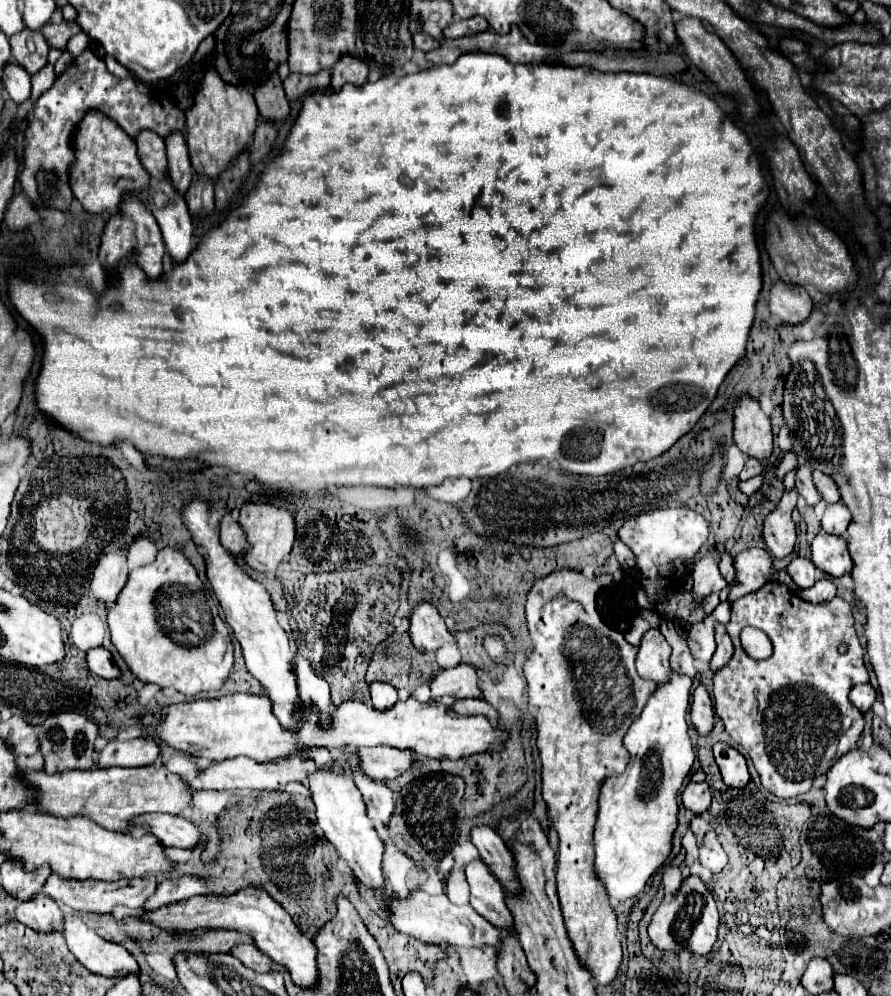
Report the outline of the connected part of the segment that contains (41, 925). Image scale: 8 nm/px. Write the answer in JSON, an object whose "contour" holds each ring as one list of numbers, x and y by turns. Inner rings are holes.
{"contour":[[37,894,29,902,21,902,15,910,15,916,19,922,39,932,53,932,57,930,55,924,63,924,63,914,57,902,45,894]]}

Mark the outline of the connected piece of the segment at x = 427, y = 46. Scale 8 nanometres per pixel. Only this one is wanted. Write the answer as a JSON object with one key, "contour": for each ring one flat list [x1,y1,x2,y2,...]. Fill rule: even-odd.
{"contour":[[415,34,413,36,413,44,415,44,415,48,419,48,419,50,423,50,423,52,431,52,431,50,435,50,437,46,441,46,441,40,437,40,437,38,433,38,433,36,429,36,429,34]]}

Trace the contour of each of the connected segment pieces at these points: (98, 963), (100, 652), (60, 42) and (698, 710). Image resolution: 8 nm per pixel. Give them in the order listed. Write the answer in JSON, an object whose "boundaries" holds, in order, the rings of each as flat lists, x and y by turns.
{"boundaries":[[[65,914,63,928,65,942,75,958,91,972,107,978,123,978,127,974,139,974,137,960,123,946,103,940,91,930,77,914]],[[93,648,87,652,89,670,101,678,119,678,121,670,113,664,113,656,105,648]],[[63,20,61,24,47,24,41,32,45,36,45,40,53,46,53,48,65,48,69,38,75,36,81,30,81,26,77,26,77,22,67,22]],[[703,684,697,686,697,690,693,692,689,720,699,736,707,736,713,730,713,722,715,722,713,702,711,702,711,696]]]}

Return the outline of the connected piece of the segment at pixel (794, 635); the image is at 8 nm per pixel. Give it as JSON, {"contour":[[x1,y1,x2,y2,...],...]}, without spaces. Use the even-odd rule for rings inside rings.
{"contour":[[769,582,769,584,765,584,761,590,751,592,751,594,745,594,743,598,735,600,735,602,731,604,731,608,733,608,733,610,731,610,731,620,729,620,729,624,727,624,727,634,729,634,731,640,733,640,735,654,733,654,731,662,729,662,723,670,719,670,717,676,713,678,715,712,717,712,717,716,723,720,725,732,727,732,727,734,745,750,745,754,751,758,755,770,757,770,759,776,761,776,761,784,763,784,771,794,775,794,775,796,779,796,779,798,795,798,795,796,799,796,799,794,805,794,805,792,811,788,813,780,815,780,819,774,825,774,825,772,837,762,837,758,841,758,845,752,849,752,849,750,853,750,853,748,857,746,857,740,859,740,859,736,861,736,861,732,863,732,863,726,865,726,863,714,861,714,861,712,849,702,849,698,847,698,847,696,849,696,849,690,851,690,855,684,859,684,859,682,869,682,869,672,867,672,867,668,865,668,865,664,863,664,863,648,861,648,861,644,859,644,859,638,857,638,855,626,853,626,853,608,851,608,851,604,847,604,847,602,841,600,841,598,833,598,831,602,825,602,825,604,811,604,811,602,805,602,805,600,801,600,799,596,795,596,795,592,793,592,791,588,787,588,785,584,779,584,779,582],[745,626,761,628,761,630,769,636,769,640,771,640,771,644,773,644,773,656,771,656,771,658,759,662,759,660,753,660,753,658,747,656,747,652,743,650,741,640,739,640,739,634,741,634,741,630,743,630],[841,644,849,644,849,652,847,652,847,654,841,654,841,652,837,650,837,646,841,646]]}

